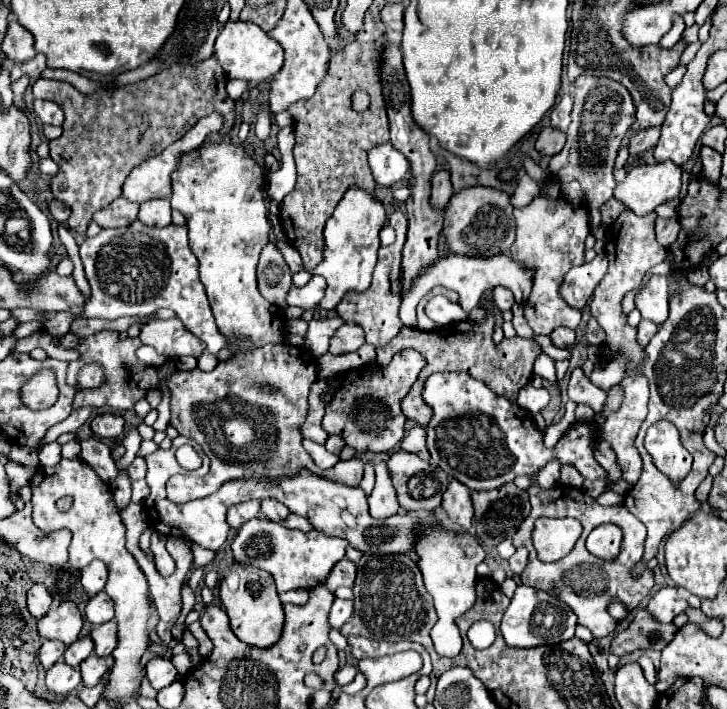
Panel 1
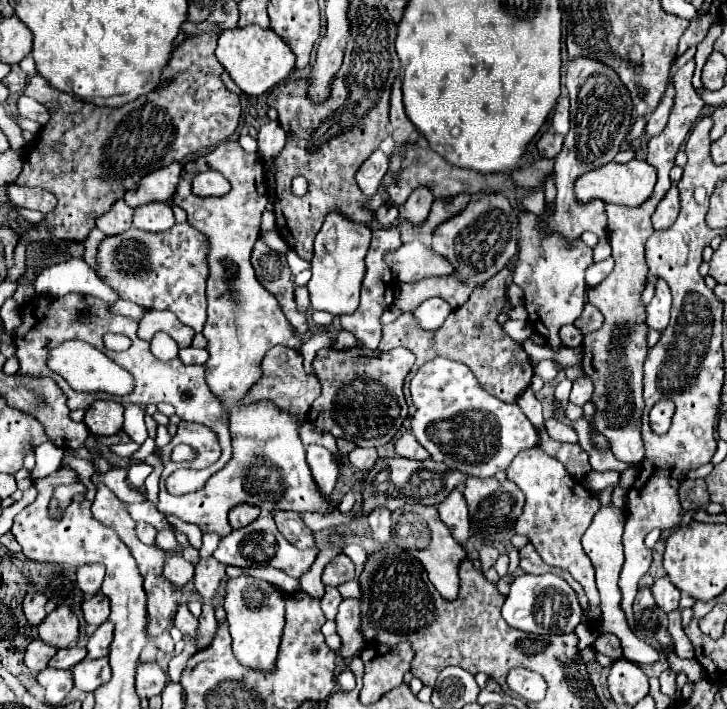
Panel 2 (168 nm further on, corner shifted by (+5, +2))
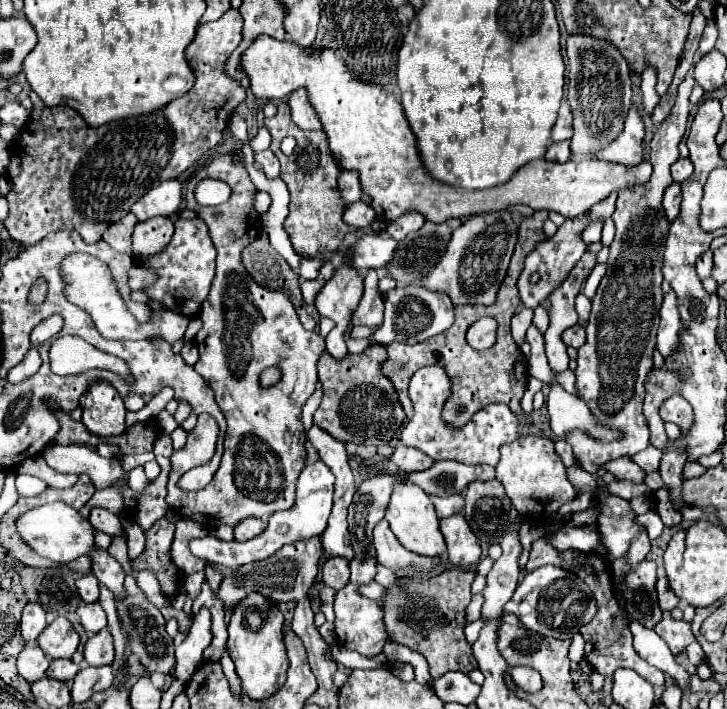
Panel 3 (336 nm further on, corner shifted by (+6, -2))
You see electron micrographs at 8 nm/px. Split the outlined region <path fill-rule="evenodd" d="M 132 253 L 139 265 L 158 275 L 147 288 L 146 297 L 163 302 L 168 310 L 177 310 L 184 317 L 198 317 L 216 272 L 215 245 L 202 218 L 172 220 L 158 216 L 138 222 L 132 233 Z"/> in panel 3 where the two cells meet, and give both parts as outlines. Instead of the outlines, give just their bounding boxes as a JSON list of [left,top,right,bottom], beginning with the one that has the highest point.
[[132,216,174,257],[138,217,216,317]]

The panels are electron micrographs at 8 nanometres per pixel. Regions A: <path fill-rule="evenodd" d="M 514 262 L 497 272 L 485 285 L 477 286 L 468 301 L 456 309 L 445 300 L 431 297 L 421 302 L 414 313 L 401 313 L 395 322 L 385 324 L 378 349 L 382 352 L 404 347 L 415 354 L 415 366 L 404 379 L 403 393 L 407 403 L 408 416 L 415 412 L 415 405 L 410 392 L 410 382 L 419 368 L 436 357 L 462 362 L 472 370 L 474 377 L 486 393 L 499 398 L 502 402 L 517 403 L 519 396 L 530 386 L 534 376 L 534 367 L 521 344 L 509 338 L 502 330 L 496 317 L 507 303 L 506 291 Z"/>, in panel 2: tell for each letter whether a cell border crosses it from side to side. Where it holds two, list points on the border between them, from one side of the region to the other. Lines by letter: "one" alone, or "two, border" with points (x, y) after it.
A: two, border (453, 309), (447, 315), (442, 325), (431, 330), (419, 327), (415, 323), (412, 314)

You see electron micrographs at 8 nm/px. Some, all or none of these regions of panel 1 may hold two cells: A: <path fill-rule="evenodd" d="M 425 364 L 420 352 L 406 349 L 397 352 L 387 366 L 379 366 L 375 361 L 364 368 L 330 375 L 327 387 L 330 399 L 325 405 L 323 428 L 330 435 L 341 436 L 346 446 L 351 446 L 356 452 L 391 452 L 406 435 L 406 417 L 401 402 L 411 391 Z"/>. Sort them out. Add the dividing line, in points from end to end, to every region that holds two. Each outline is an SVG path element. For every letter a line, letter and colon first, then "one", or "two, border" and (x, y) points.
A: one

